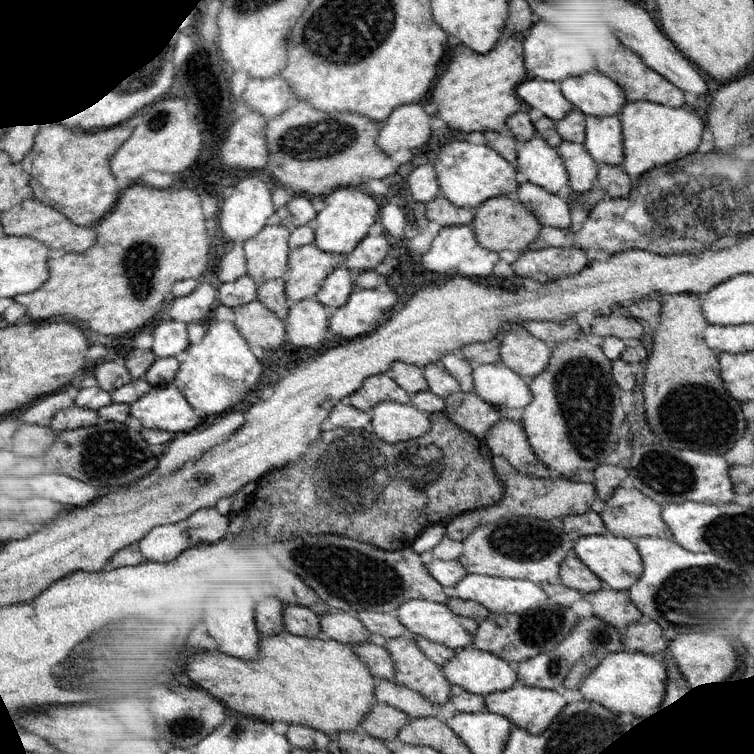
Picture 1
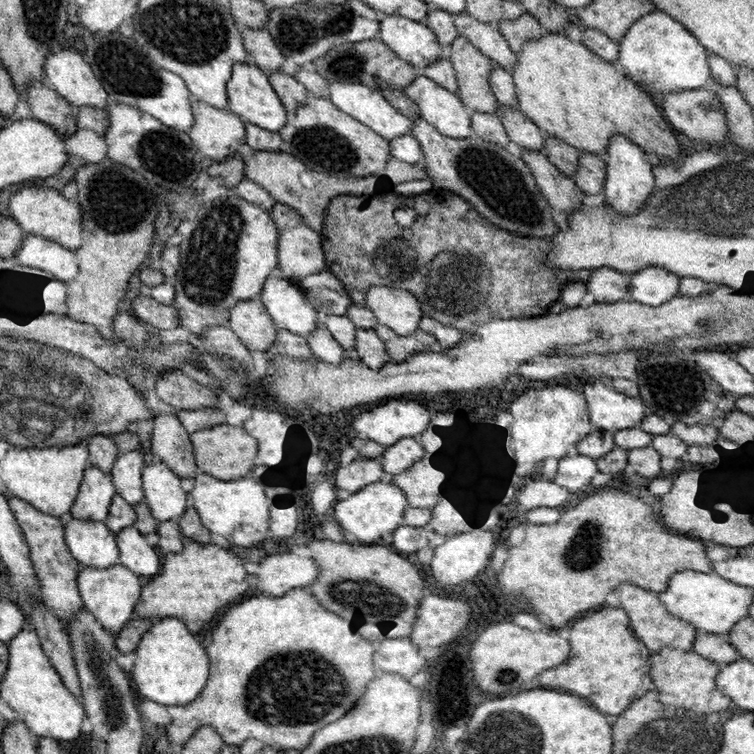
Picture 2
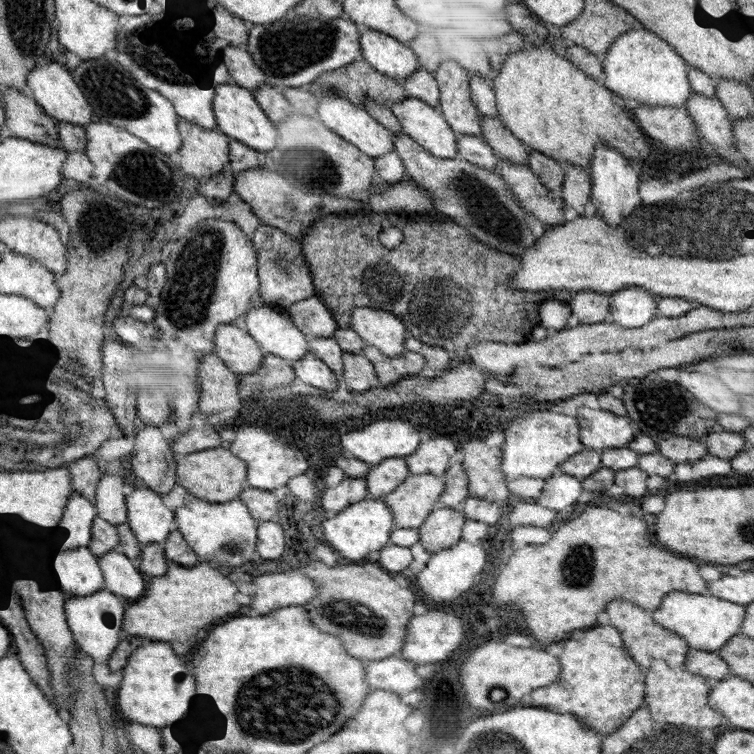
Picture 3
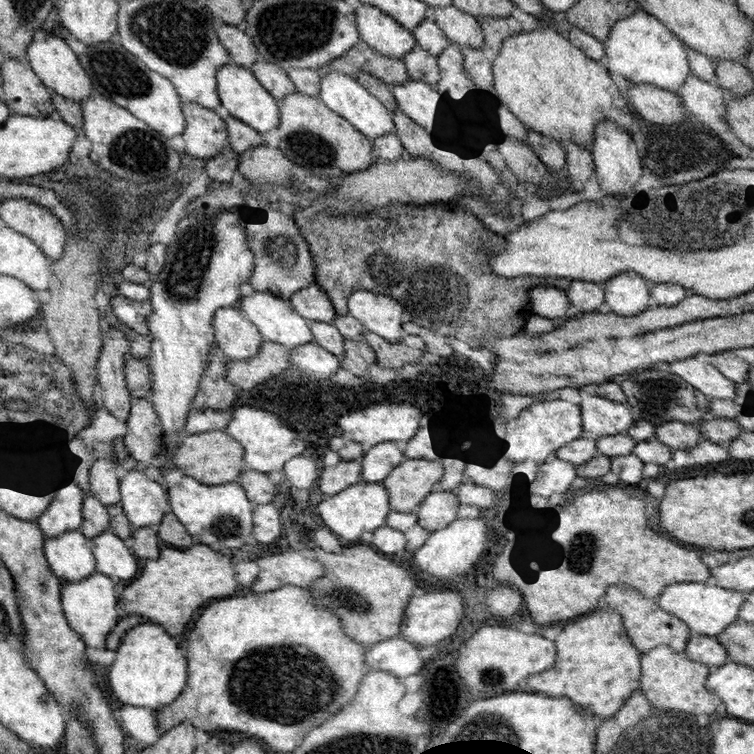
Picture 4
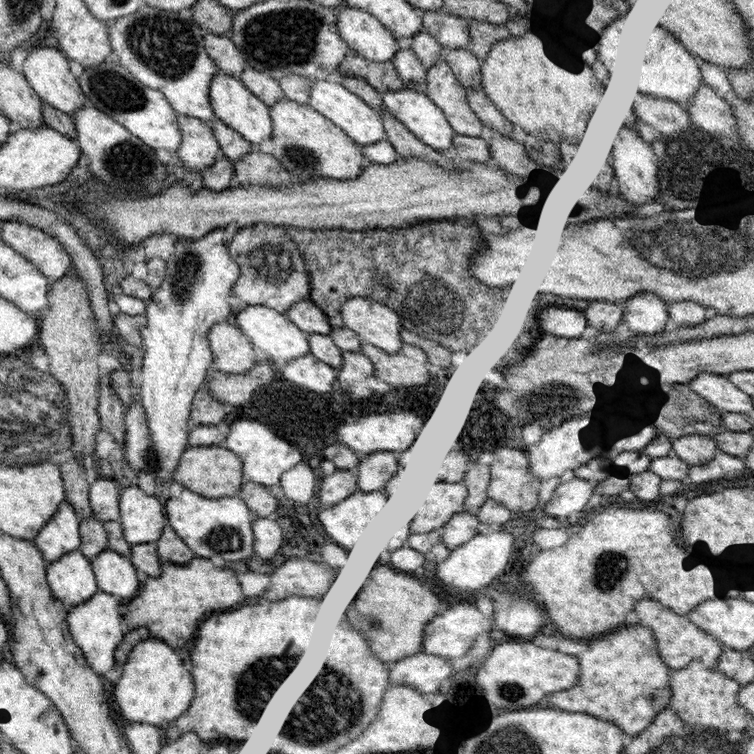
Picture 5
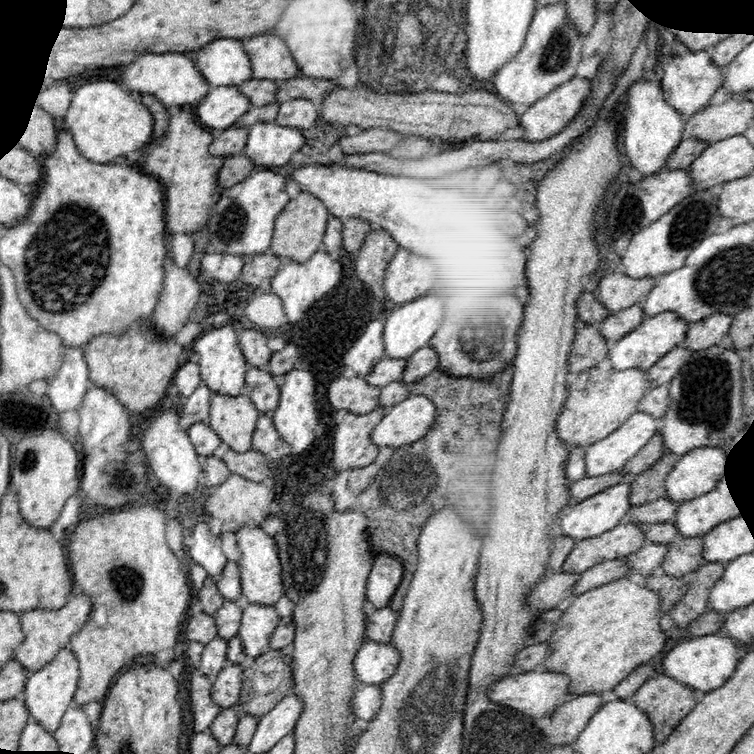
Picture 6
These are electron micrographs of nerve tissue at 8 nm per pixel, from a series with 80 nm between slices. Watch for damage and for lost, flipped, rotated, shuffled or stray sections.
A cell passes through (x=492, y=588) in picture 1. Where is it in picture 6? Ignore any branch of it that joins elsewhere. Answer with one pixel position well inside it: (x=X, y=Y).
(x=610, y=456)

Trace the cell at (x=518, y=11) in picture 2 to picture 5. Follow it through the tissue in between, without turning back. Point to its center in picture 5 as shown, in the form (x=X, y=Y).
(x=489, y=9)

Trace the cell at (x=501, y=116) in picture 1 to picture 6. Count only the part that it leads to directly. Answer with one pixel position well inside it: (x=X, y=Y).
(x=179, y=158)

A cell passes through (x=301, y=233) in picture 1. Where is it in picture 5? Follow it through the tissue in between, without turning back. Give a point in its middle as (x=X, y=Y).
(x=437, y=503)

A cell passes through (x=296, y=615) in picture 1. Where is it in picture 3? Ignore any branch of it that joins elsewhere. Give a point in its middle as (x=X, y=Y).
(x=550, y=172)

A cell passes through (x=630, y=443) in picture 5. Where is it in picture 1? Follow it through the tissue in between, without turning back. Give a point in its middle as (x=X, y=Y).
(x=164, y=409)

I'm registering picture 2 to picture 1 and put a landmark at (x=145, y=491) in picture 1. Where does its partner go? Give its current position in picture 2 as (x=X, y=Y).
(x=653, y=341)

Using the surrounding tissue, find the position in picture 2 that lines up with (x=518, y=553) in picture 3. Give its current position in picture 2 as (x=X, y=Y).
(x=535, y=533)

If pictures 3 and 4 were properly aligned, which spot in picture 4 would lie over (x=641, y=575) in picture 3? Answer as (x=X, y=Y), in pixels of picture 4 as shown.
(x=632, y=562)

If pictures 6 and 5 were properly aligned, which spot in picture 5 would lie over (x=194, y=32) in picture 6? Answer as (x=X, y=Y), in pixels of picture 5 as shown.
(x=50, y=621)

